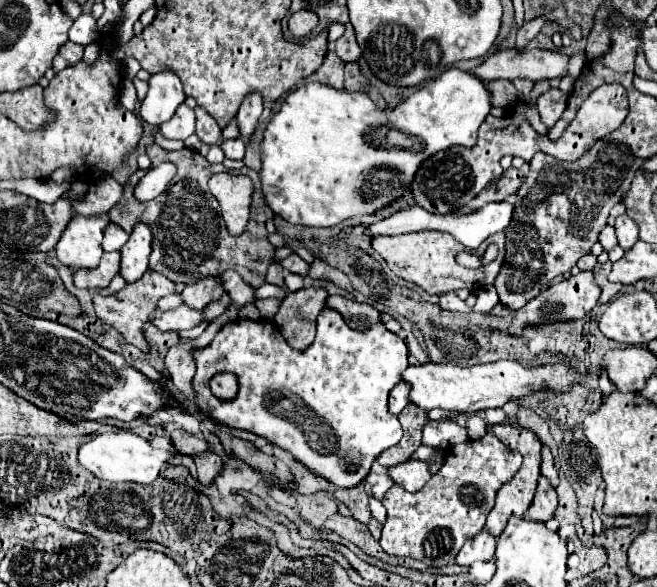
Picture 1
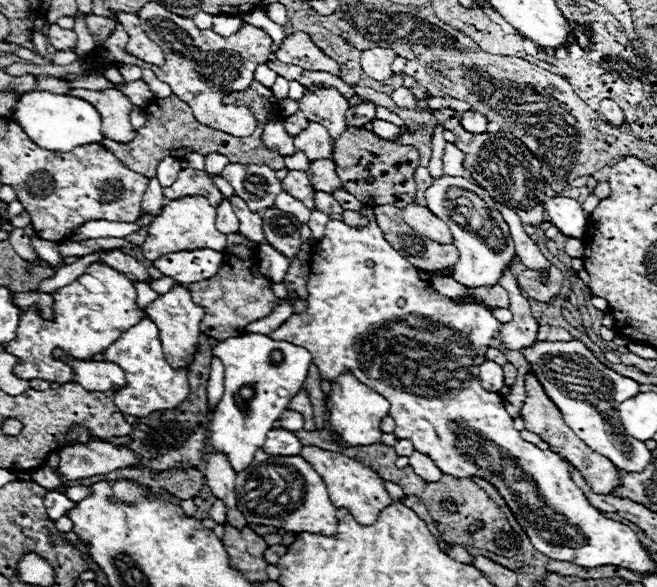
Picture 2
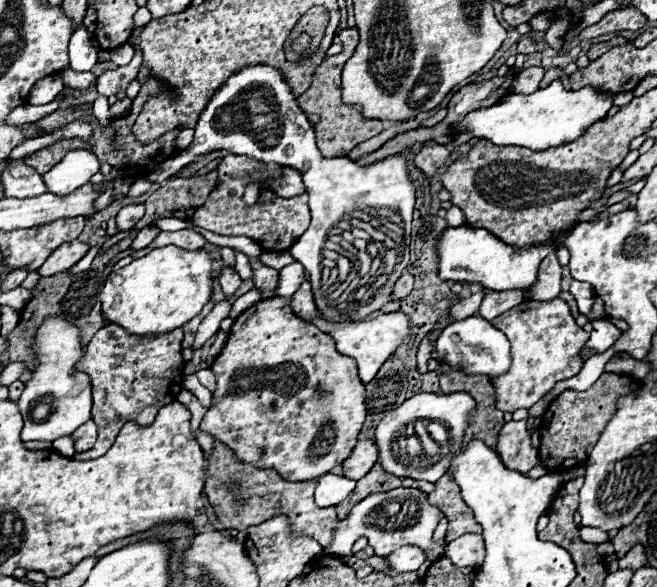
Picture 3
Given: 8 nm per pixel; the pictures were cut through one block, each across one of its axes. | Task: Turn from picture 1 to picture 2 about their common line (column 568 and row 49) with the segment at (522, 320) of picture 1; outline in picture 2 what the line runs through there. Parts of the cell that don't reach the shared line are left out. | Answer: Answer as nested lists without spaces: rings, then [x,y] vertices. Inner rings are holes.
[[[294,32],[276,50],[276,58],[284,64],[294,64],[302,66],[304,70],[326,70],[332,72],[334,76],[340,74],[340,68],[334,60],[330,60],[306,32]]]

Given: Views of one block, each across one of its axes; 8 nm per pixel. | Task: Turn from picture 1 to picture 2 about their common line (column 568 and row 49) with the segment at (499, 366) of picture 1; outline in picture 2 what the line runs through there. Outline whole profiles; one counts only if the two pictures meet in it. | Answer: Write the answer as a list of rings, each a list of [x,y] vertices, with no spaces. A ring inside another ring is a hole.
[[[370,48],[370,50],[362,52],[360,64],[362,64],[364,74],[382,82],[392,76],[394,58],[396,58],[396,54],[390,48]]]

